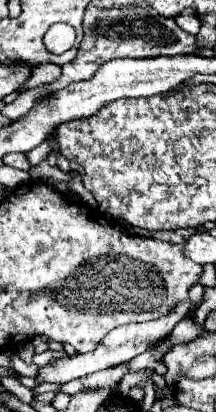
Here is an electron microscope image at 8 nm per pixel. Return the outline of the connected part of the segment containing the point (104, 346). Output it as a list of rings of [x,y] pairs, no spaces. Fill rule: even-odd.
[[[185,300],[181,302],[179,306],[175,306],[167,316],[159,318],[159,320],[153,320],[153,322],[141,322],[141,324],[127,324],[127,326],[119,326],[115,330],[111,330],[99,344],[95,350],[91,352],[85,352],[85,354],[75,354],[75,356],[63,356],[55,362],[49,362],[45,366],[39,368],[39,374],[35,376],[35,380],[39,384],[43,382],[53,382],[53,384],[65,384],[65,382],[71,382],[71,380],[77,380],[77,378],[83,378],[87,374],[93,374],[93,372],[99,372],[99,370],[105,370],[105,368],[113,368],[117,364],[123,364],[123,362],[129,362],[131,358],[139,356],[141,352],[145,352],[149,348],[149,344],[153,340],[159,340],[163,336],[167,336],[175,324],[185,318],[185,314],[195,308],[191,304],[191,300]]]

